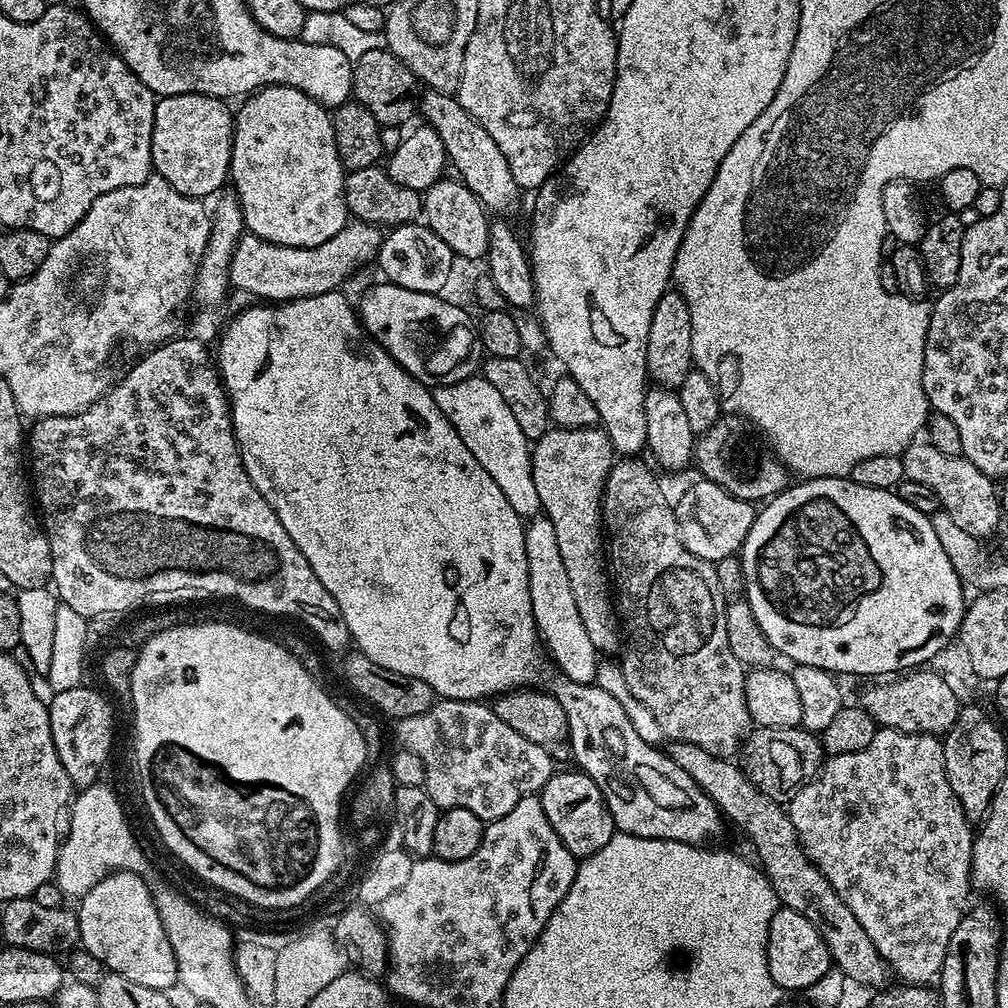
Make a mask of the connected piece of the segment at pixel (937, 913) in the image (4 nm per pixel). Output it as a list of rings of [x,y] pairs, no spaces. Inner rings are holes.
[[[880,728],[874,734],[874,742],[870,742],[866,750],[858,750],[854,754],[828,756],[820,773],[805,788],[798,790],[798,794],[794,794],[792,800],[787,801],[786,811],[790,822],[794,822],[796,836],[800,839],[808,859],[830,882],[830,886],[840,895],[842,902],[850,906],[854,918],[862,922],[862,930],[870,934],[870,942],[874,942],[878,954],[888,963],[889,969],[895,975],[897,972],[903,983],[931,985],[939,977],[942,962],[946,958],[946,950],[950,946],[950,938],[954,938],[954,930],[958,930],[960,920],[969,907],[968,891],[973,891],[974,888],[972,883],[974,828],[968,815],[962,810],[962,802],[958,802],[954,790],[950,790],[944,761],[943,739],[933,736],[930,732],[900,732],[896,728]]]

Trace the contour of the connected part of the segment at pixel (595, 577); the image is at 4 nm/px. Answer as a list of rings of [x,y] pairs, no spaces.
[[[552,426],[542,434],[542,438],[534,441],[531,449],[534,486],[538,489],[543,515],[554,526],[554,534],[558,534],[558,554],[562,554],[562,562],[566,565],[570,590],[574,593],[582,627],[586,629],[597,653],[619,653],[622,648],[622,628],[618,623],[618,608],[610,591],[606,544],[602,539],[604,487],[614,463],[612,439],[600,426]]]

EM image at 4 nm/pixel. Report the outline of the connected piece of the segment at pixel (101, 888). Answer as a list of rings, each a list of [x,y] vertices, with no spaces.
[[[112,872],[79,897],[78,904],[80,944],[94,954],[108,972],[159,992],[177,987],[178,966],[174,950],[166,930],[162,930],[152,891],[142,877],[132,872]]]

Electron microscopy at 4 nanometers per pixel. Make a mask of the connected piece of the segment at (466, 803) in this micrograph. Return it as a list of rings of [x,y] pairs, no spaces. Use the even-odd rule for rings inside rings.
[[[440,698],[422,714],[401,720],[395,727],[400,744],[422,758],[425,766],[423,789],[441,810],[461,808],[478,814],[482,821],[497,820],[502,818],[502,814],[510,814],[522,797],[539,793],[554,771],[552,756],[548,753],[551,751],[545,745],[530,742],[530,738],[522,738],[522,734],[506,726],[506,722],[502,722],[502,718],[498,718],[498,714],[494,714],[487,703],[478,700]]]

